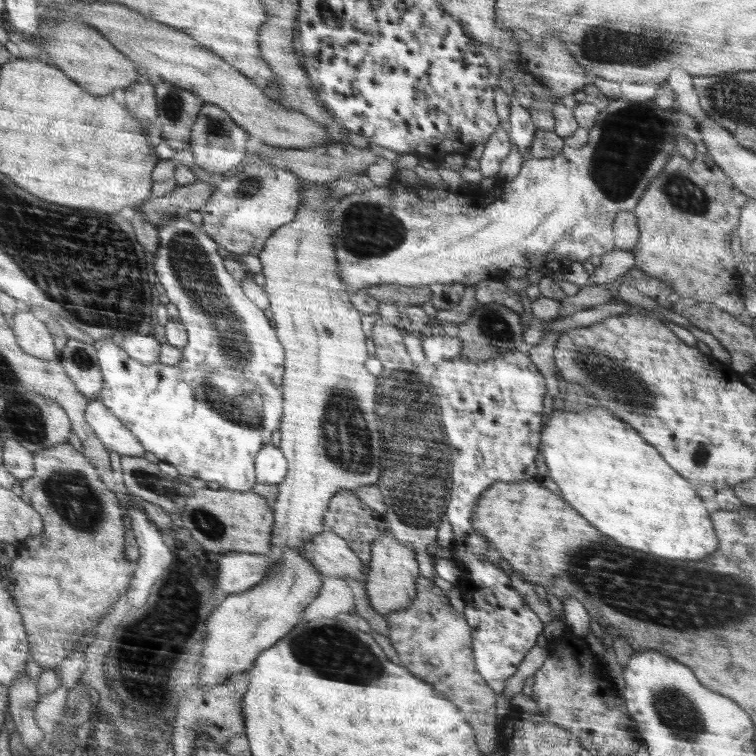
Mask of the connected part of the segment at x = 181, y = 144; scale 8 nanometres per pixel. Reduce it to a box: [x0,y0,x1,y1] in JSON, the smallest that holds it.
[156,79,206,149]

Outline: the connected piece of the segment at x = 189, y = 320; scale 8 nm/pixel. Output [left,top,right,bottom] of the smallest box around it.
[94,217,284,491]

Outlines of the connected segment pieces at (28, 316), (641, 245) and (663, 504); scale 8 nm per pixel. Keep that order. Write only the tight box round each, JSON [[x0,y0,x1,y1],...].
[[11,312,60,360],[631,153,754,325],[542,408,718,560]]

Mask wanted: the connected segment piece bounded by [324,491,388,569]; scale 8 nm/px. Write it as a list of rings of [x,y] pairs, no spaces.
[[[338,491],[333,496],[325,514],[324,527],[326,531],[340,536],[347,543],[348,548],[364,563],[364,569],[370,568],[372,542],[388,530],[384,515],[364,504],[352,491]]]

